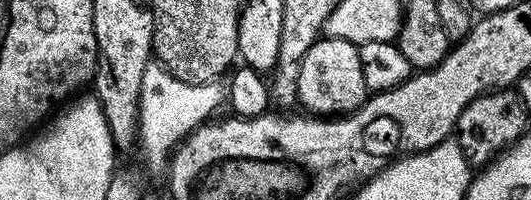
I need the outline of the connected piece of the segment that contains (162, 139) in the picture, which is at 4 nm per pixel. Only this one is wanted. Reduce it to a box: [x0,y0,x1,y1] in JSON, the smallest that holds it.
[138,63,223,170]

